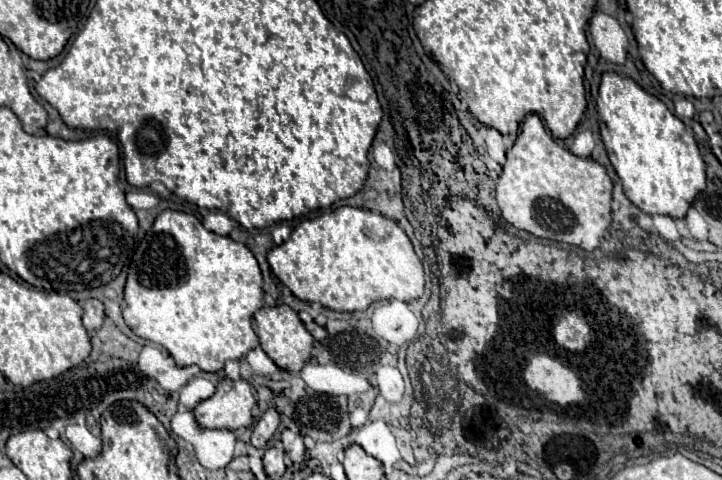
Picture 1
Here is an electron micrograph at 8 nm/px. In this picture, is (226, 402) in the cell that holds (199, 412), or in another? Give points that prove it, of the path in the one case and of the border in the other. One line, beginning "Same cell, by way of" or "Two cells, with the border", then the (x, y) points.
Same cell, by way of (214, 408)

